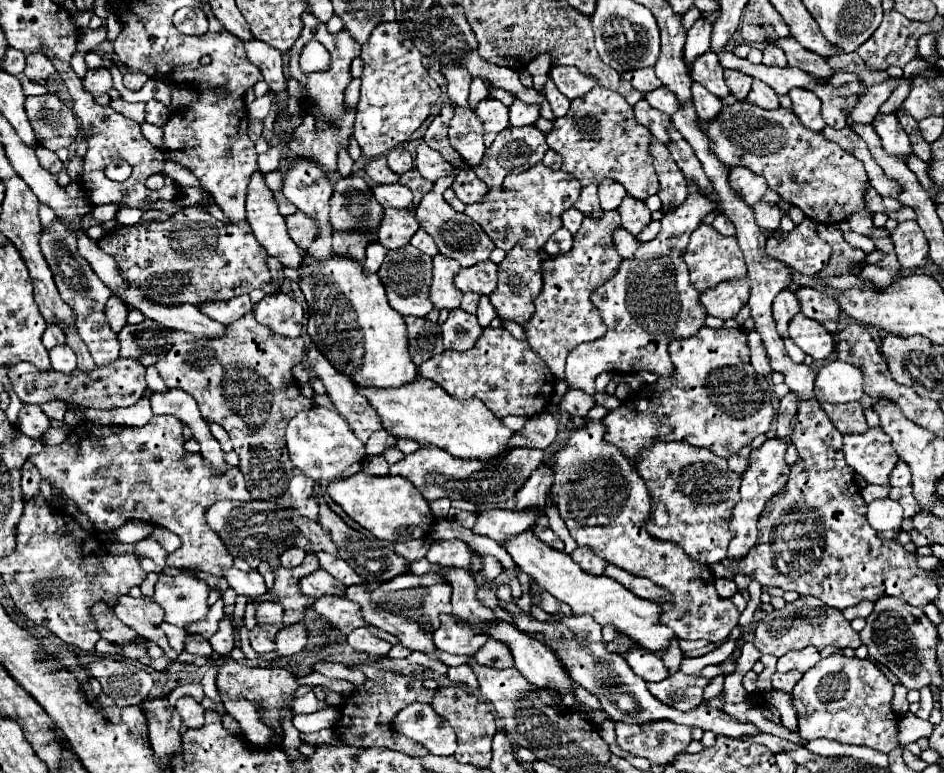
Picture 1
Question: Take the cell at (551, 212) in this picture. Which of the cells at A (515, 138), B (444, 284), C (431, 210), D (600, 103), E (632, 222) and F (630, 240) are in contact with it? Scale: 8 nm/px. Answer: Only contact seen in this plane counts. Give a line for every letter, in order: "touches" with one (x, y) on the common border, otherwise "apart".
A: touches (515, 173)
B: apart
C: touches (481, 228)
D: touches (573, 176)
E: apart
F: apart

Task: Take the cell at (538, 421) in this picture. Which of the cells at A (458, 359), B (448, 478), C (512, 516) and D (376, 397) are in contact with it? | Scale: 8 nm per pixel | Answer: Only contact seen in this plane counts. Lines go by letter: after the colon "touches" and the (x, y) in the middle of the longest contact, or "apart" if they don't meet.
A: touches (537, 413)
B: touches (527, 446)
C: apart
D: touches (509, 440)

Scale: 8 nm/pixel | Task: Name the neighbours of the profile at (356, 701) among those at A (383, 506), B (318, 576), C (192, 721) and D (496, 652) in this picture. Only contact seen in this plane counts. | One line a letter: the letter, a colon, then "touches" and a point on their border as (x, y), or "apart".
A: apart
B: apart
C: apart
D: apart

